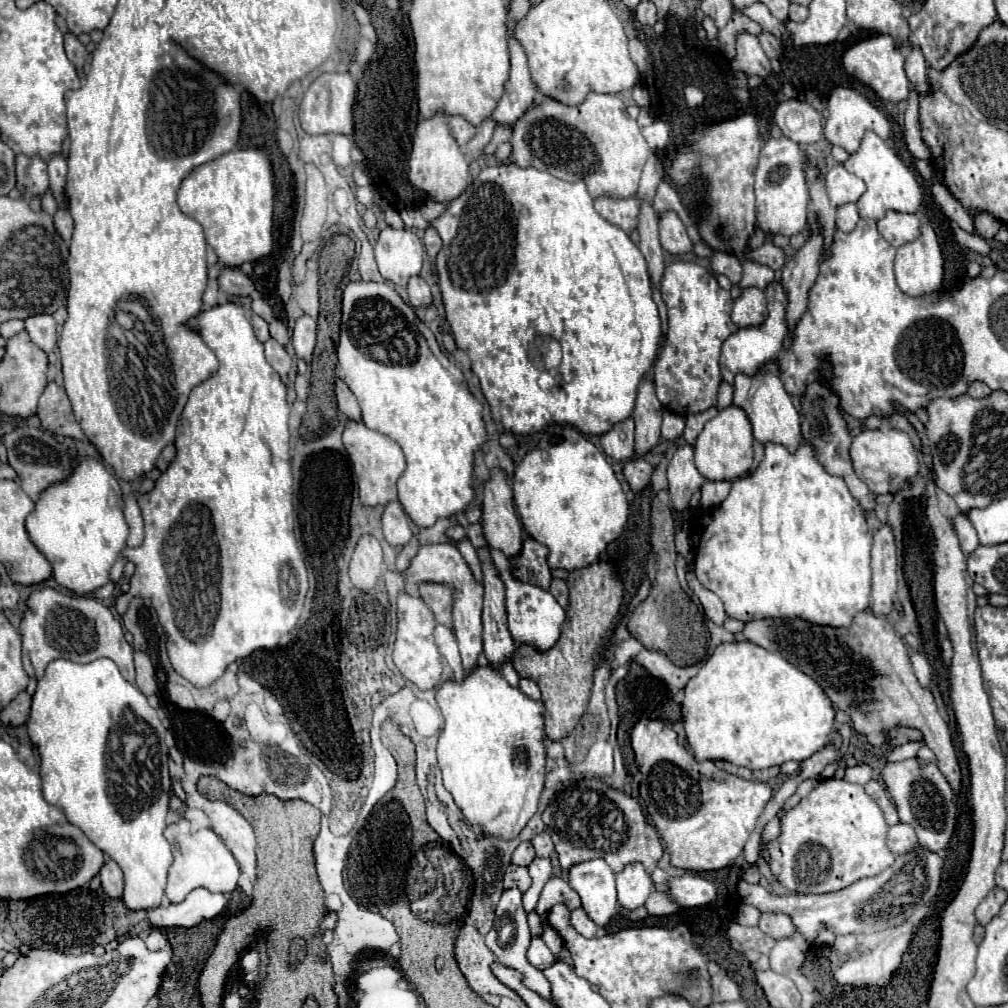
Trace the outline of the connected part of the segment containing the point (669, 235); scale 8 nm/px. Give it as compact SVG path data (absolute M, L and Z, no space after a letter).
M667 212L659 220L661 246L669 254L687 254L693 250L693 242L687 236L687 230L675 212Z

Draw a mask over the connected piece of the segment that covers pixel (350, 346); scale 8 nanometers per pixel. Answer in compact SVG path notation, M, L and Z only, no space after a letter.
M349 282L345 286L345 290L343 290L343 320L341 320L341 338L339 338L339 344L337 344L337 358L339 358L339 364L335 368L335 374L355 394L355 398L357 398L357 402L361 406L363 424L367 428L371 428L375 432L381 432L381 434L389 436L391 440L395 440L401 446L403 454L405 454L407 466L405 466L403 474L397 480L397 490L399 490L399 502L403 504L409 518L417 526L433 526L437 518L449 518L455 512L463 512L469 506L469 502L473 500L473 496L475 496L475 490L473 490L473 464L475 464L477 452L481 450L481 446L487 440L485 424L483 424L483 418L481 418L483 406L467 390L467 382L465 382L461 370L441 352L441 348L439 348L437 340L435 340L435 334L417 318L415 310L401 300L401 296L397 294L397 290L391 284L387 284L387 282Z

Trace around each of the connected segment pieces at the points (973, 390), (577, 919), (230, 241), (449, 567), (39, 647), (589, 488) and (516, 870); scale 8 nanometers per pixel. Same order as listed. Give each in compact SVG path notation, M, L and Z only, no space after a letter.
M971 382L967 394L973 396L973 398L985 398L985 396L991 394L991 390L989 390L989 386L983 384L983 382Z
M577 908L571 912L571 924L585 938L595 938L599 932L599 926L585 914L583 908Z
M259 148L233 150L193 168L177 194L179 208L203 226L207 244L213 246L219 262L225 266L255 262L271 252L273 198L271 164Z
M421 544L415 558L411 564L401 572L403 580L411 586L421 584L421 582L437 582L437 584L447 584L455 592L455 606L453 606L453 632L459 644L461 652L461 662L465 672L471 672L479 656L483 652L483 626L481 626L481 610L483 610L483 586L473 580L469 566L465 564L463 556L453 544Z
M55 588L33 590L29 594L19 632L23 640L23 668L33 668L31 676L37 680L43 676L45 666L51 660L67 658L77 664L87 664L101 656L107 656L119 666L129 682L135 682L133 648L123 636L123 624L107 606L103 606L95 598L71 596Z
M551 426L539 440L539 444L525 454L513 474L513 492L515 506L521 518L521 524L529 536L533 536L539 544L549 548L549 568L575 570L593 564L599 554L607 548L609 542L617 540L623 532L623 526L629 518L629 504L621 482L617 480L607 456L589 442L577 428L573 426Z
M509 864L505 878L503 878L503 886L505 888L519 888L521 892L527 892L527 888L531 886L531 876L527 872L527 866Z

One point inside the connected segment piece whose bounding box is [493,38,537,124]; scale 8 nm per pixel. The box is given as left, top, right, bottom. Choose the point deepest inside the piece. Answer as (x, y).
(519, 93)

